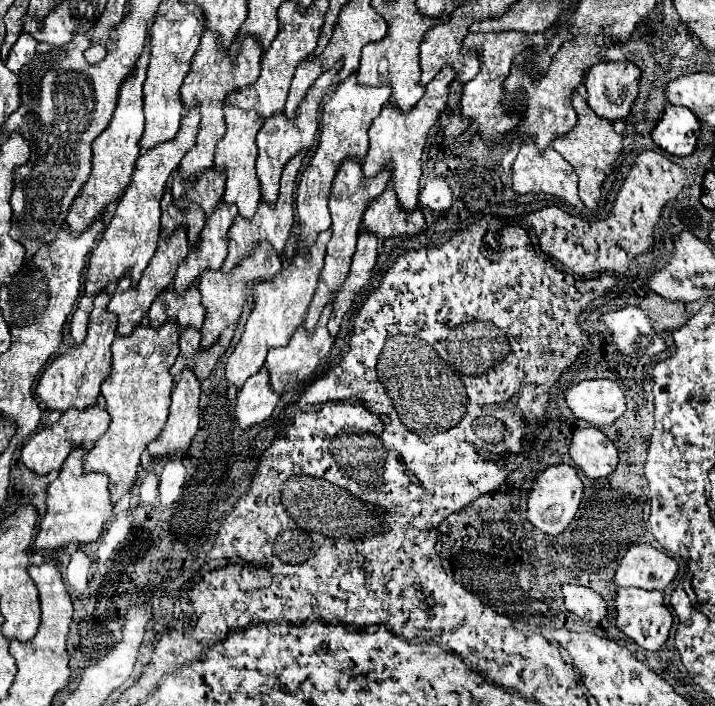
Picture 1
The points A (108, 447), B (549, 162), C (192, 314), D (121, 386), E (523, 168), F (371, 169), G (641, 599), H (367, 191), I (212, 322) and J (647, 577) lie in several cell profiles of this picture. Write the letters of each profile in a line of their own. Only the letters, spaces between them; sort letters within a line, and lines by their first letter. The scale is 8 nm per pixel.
A D
B E
C
F
G
H
I
J

